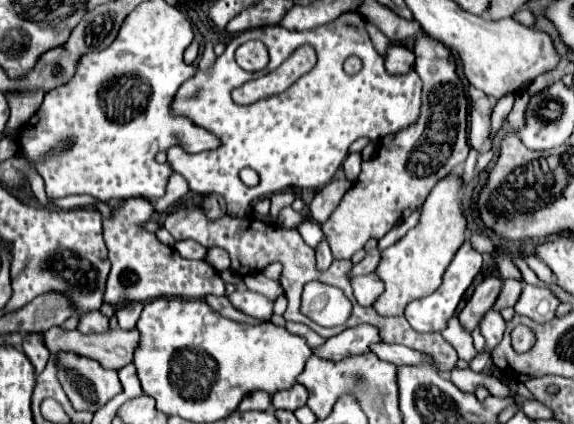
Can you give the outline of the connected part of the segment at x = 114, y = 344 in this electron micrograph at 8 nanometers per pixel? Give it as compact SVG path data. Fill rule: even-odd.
M49 328L43 332L43 344L47 346L47 350L51 354L59 354L59 352L75 352L79 356L87 356L97 360L103 368L113 368L119 370L127 364L133 362L133 352L139 344L139 332L137 330L111 330L105 334L81 334L79 330L65 330L65 328Z

